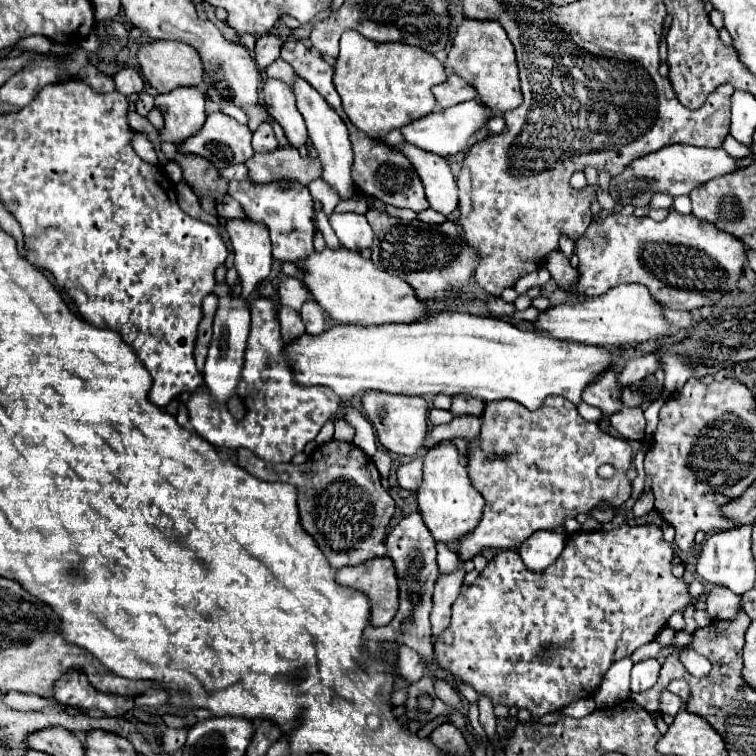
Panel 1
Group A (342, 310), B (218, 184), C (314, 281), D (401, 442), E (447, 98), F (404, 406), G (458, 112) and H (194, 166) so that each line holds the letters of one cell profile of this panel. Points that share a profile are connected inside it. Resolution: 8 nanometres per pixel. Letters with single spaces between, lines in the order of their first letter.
A C
B H
D F
E
G

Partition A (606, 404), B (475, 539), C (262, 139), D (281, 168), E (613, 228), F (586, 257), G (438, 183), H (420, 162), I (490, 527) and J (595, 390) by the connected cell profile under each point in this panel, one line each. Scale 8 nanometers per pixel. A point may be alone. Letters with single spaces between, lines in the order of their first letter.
A J
B I
C
D
E F
G H

